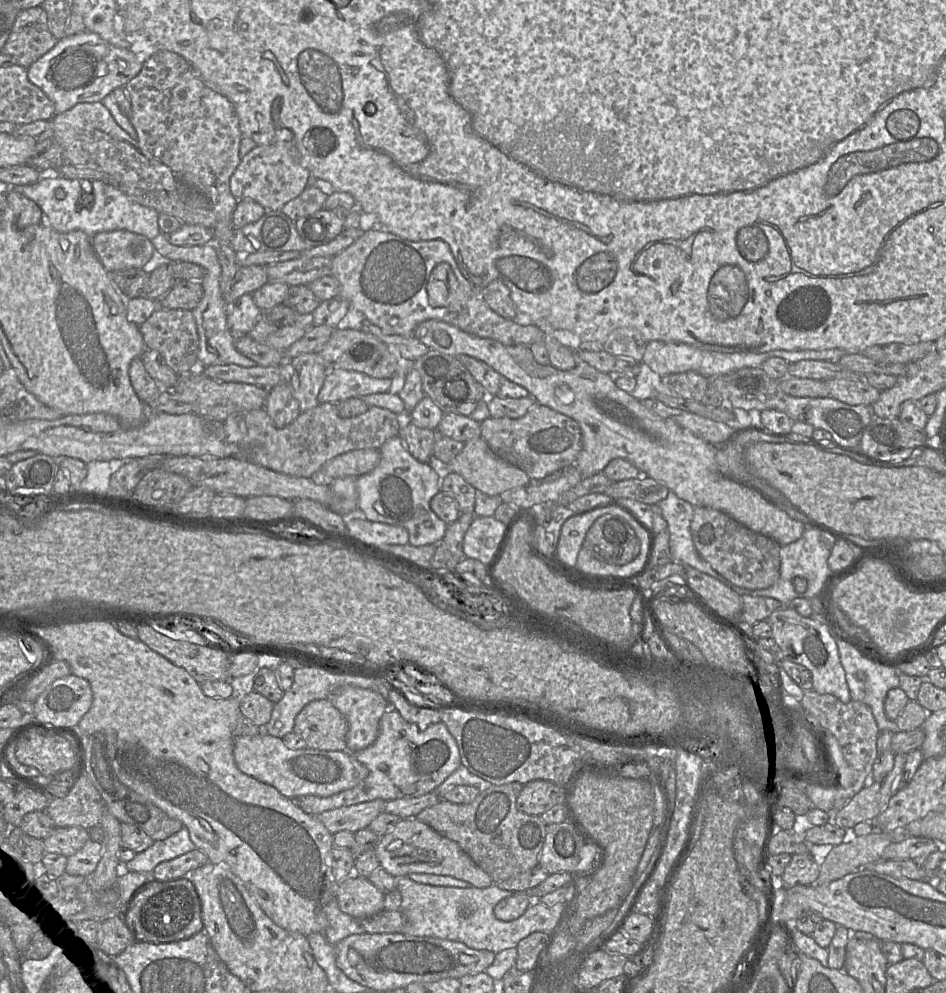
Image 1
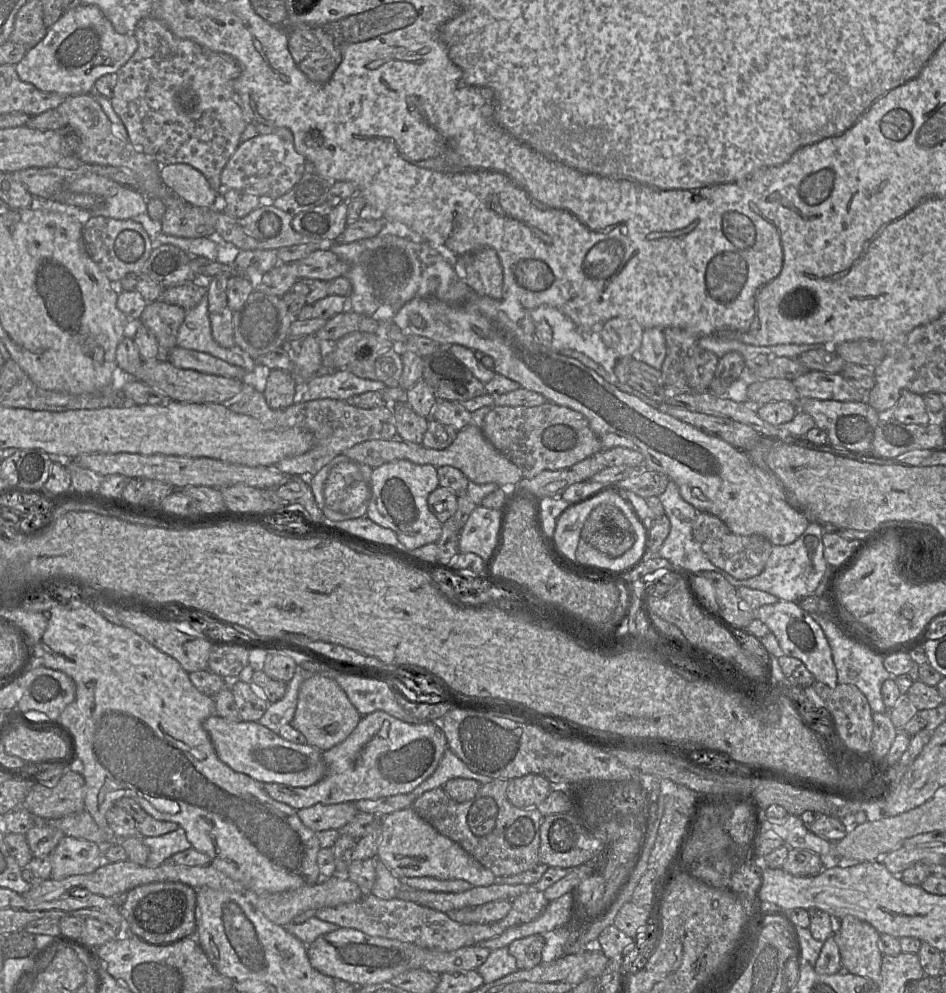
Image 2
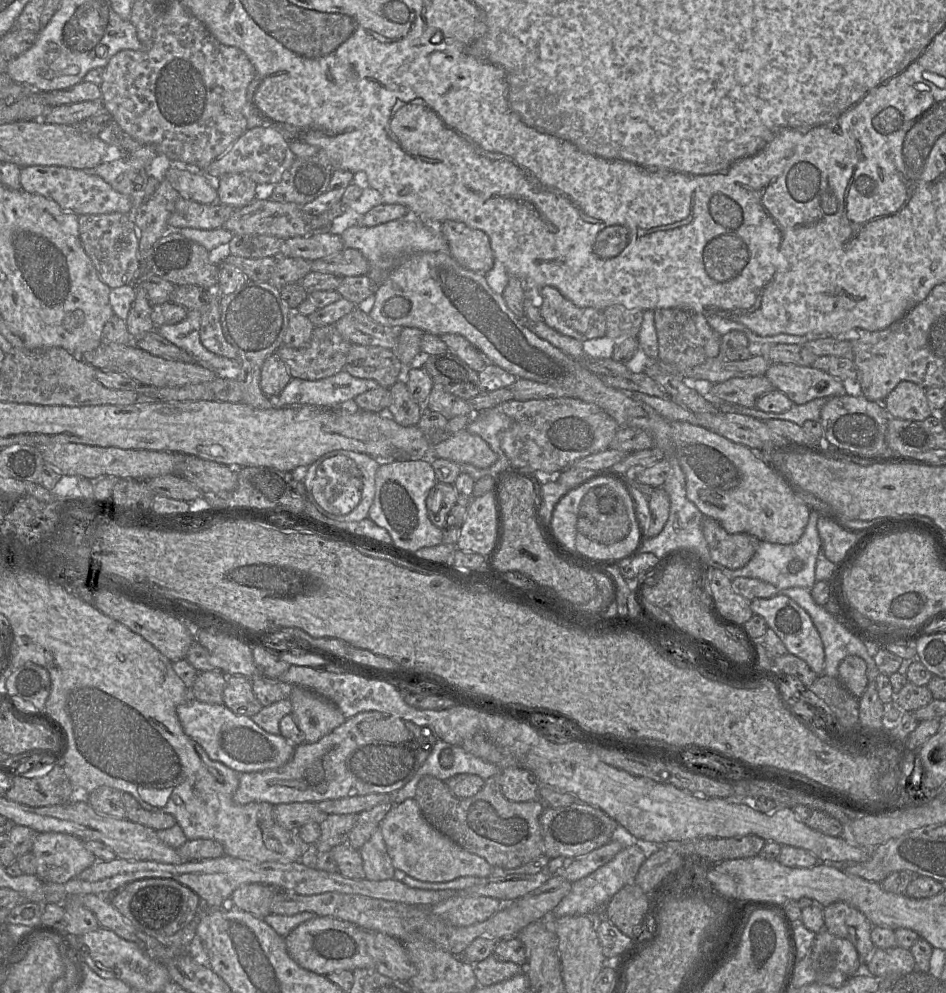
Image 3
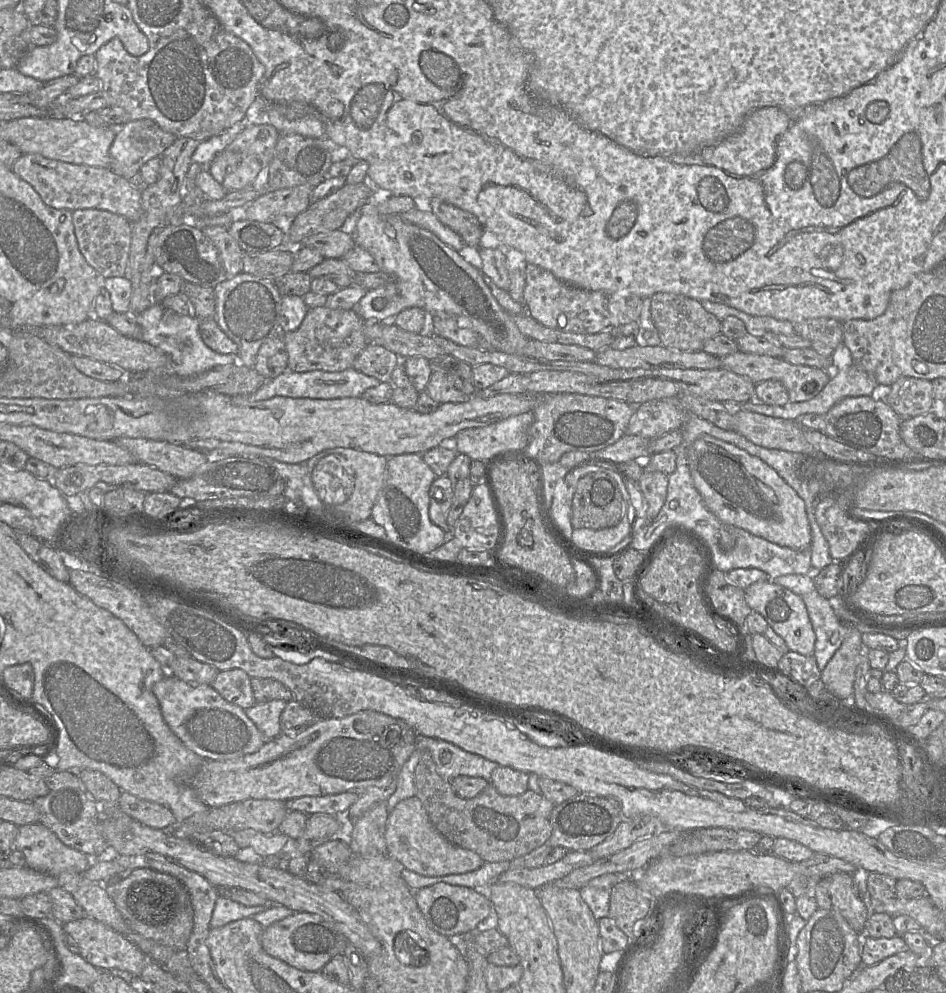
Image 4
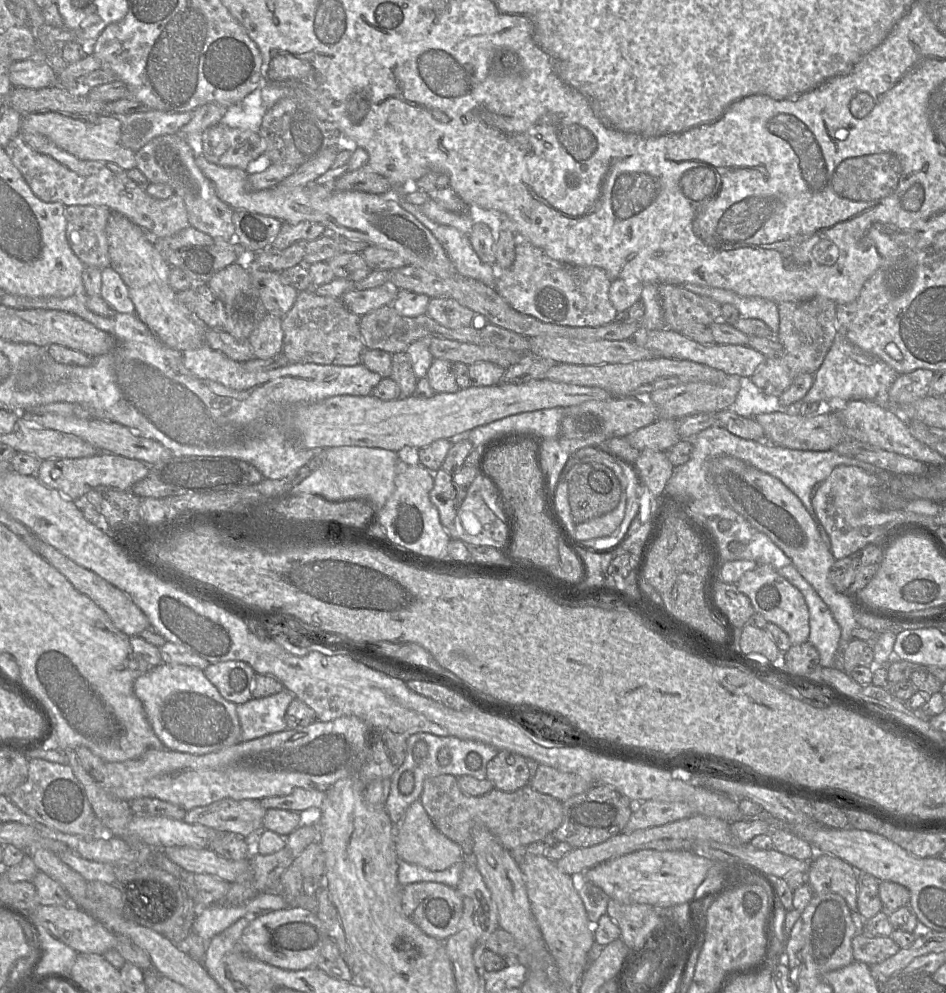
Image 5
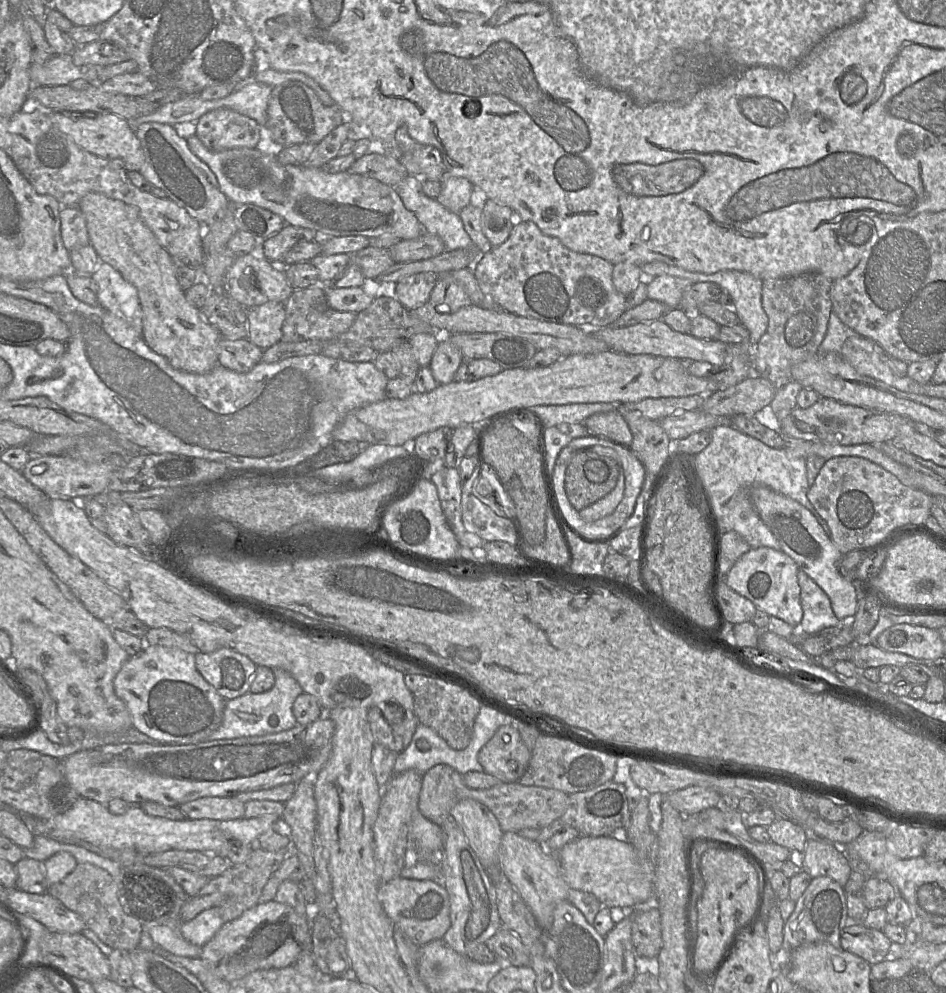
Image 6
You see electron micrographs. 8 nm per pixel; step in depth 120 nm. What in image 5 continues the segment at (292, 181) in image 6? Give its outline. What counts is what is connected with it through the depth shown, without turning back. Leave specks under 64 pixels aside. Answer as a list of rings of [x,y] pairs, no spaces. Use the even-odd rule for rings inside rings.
[[[203,154],[195,157],[195,161],[214,185],[217,196],[233,210],[244,209],[289,224],[303,221],[321,223],[327,229],[327,234],[365,241],[370,246],[395,252],[405,261],[406,266],[422,268],[441,278],[451,278],[459,274],[433,233],[414,215],[402,208],[394,196],[338,191],[332,184],[317,182],[296,187],[278,184],[269,189],[251,191],[247,186],[249,173],[246,170],[213,164],[207,161]]]

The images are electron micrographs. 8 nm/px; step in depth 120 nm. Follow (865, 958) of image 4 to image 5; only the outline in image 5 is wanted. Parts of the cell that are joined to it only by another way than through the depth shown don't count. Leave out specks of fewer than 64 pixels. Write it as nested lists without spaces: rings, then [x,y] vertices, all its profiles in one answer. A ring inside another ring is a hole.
[[[859,931],[852,939],[852,949],[855,961],[873,966],[895,955],[900,947],[890,936],[874,936]]]

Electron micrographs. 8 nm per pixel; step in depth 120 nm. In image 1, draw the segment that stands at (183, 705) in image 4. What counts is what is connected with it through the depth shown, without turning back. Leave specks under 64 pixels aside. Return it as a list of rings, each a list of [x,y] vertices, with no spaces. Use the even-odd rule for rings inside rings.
[[[263,732],[255,736],[236,735],[234,760],[246,775],[275,787],[289,799],[304,795],[332,796],[362,782],[368,775],[367,767],[348,751],[290,749],[281,738]]]

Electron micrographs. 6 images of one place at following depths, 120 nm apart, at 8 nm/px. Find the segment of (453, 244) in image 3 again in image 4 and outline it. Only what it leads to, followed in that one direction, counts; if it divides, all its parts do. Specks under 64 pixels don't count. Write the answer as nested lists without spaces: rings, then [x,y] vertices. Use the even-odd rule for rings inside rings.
[[[438,197],[429,201],[434,215],[447,227],[456,232],[467,245],[467,250],[477,251],[483,228],[478,218],[472,213],[448,204]]]

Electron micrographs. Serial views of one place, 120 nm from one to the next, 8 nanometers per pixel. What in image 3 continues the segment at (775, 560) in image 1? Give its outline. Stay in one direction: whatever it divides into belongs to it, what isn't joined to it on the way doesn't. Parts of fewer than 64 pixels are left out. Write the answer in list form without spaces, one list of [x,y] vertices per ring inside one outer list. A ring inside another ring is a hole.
[[[708,516],[702,519],[702,532],[711,559],[731,570],[744,567],[760,544],[760,540],[753,535],[728,533],[718,521]]]

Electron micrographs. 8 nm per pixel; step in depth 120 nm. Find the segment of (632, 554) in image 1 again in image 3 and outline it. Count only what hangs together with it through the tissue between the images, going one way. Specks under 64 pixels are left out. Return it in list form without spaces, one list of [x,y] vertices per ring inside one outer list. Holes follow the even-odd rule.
[[[607,486],[590,489],[579,507],[577,531],[606,545],[623,540],[630,532],[630,521],[621,496]]]

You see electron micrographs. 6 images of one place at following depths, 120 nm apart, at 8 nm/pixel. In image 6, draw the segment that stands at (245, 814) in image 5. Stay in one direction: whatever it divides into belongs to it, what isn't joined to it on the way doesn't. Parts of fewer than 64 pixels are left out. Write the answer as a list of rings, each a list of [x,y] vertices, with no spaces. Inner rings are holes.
[[[203,797],[178,808],[192,820],[234,820],[245,816],[245,802],[235,797]]]

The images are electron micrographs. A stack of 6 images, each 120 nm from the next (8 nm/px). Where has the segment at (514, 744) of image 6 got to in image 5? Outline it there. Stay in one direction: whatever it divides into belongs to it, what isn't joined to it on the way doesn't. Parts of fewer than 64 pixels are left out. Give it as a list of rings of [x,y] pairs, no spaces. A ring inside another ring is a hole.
[[[502,750],[487,764],[486,779],[495,789],[511,793],[529,784],[526,758],[520,754]]]

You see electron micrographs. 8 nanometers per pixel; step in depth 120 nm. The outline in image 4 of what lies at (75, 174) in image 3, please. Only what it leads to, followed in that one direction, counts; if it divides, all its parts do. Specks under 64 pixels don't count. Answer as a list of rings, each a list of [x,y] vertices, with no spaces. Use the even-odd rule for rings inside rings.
[[[22,154],[13,164],[13,172],[28,182],[50,207],[56,209],[98,209],[121,215],[129,222],[142,214],[141,192],[127,179],[109,168],[67,163],[40,154]]]

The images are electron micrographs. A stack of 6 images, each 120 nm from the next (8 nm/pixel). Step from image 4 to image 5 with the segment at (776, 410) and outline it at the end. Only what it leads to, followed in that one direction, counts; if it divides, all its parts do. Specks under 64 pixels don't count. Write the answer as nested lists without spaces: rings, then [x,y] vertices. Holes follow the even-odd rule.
[[[837,332],[822,365],[814,374],[814,383],[809,392],[801,401],[788,408],[780,404],[781,410],[778,412],[798,414],[799,407],[804,402],[820,402],[824,408],[834,409],[837,404],[845,404],[851,400],[869,400],[886,407],[889,389],[898,375],[898,372],[882,359],[861,349]]]

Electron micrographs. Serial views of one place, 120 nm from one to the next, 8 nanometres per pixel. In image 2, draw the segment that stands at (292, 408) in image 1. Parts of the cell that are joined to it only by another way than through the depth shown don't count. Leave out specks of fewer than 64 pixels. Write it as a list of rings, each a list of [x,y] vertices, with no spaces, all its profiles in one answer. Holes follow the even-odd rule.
[[[272,369],[263,394],[271,408],[284,409],[298,401],[298,383],[291,372]]]

